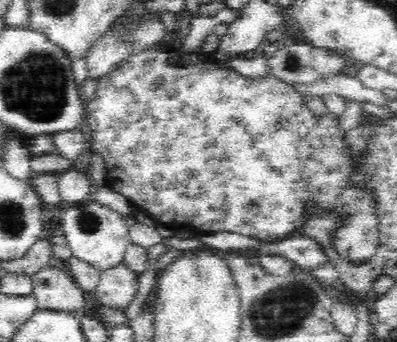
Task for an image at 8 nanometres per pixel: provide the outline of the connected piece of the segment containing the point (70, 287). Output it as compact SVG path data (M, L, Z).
M43 267L31 275L33 295L41 310L75 312L86 308L87 295L77 286L68 271Z

